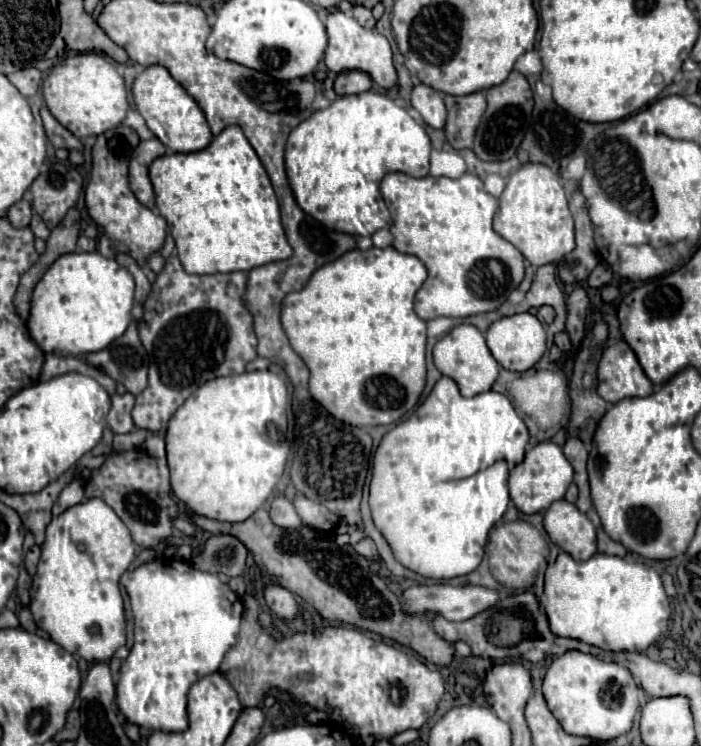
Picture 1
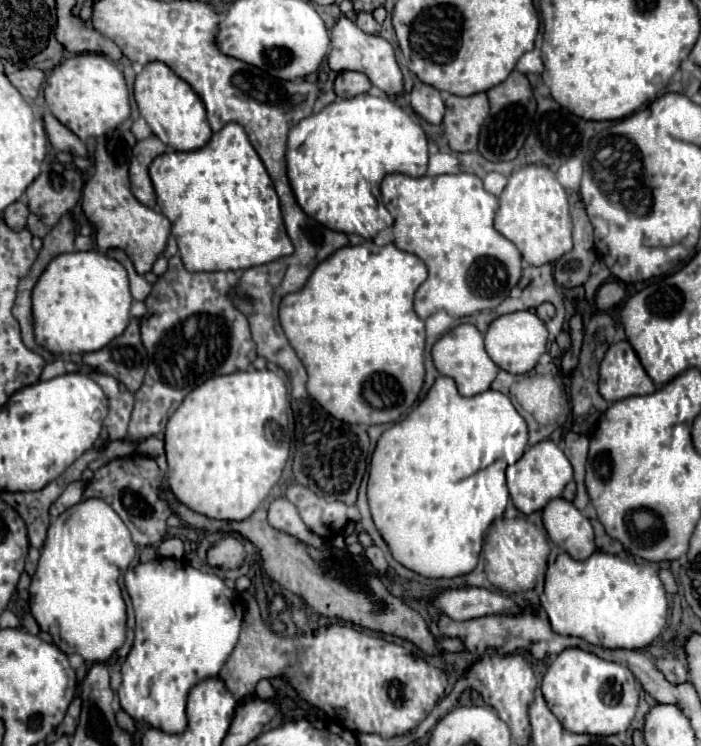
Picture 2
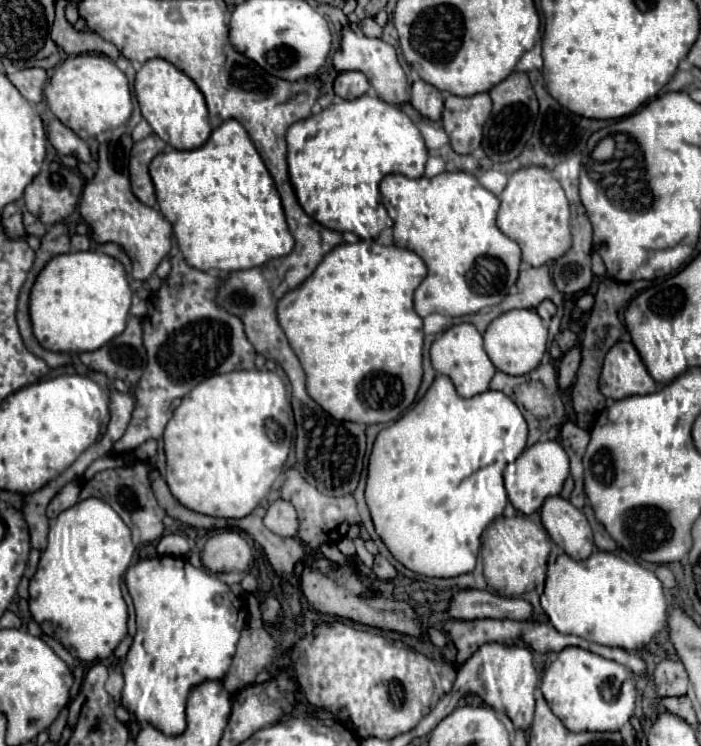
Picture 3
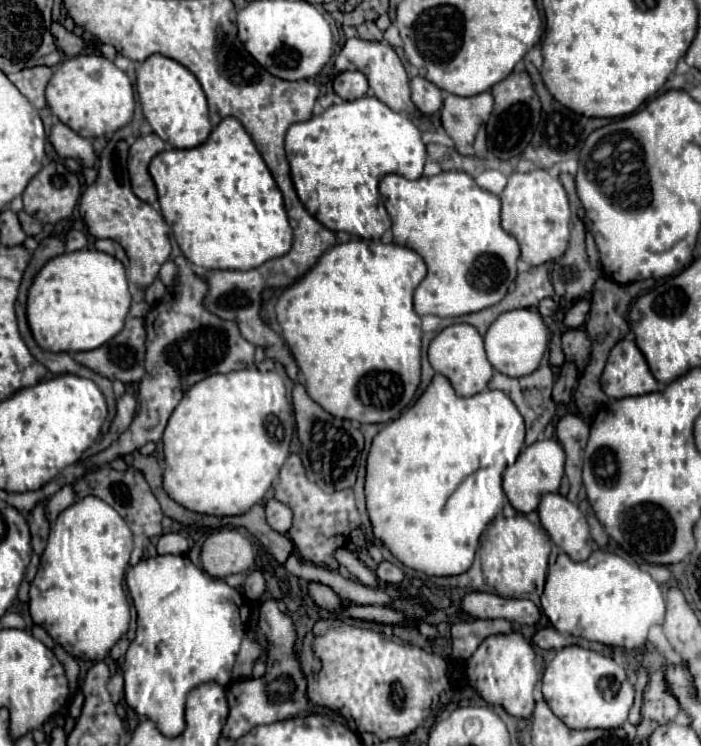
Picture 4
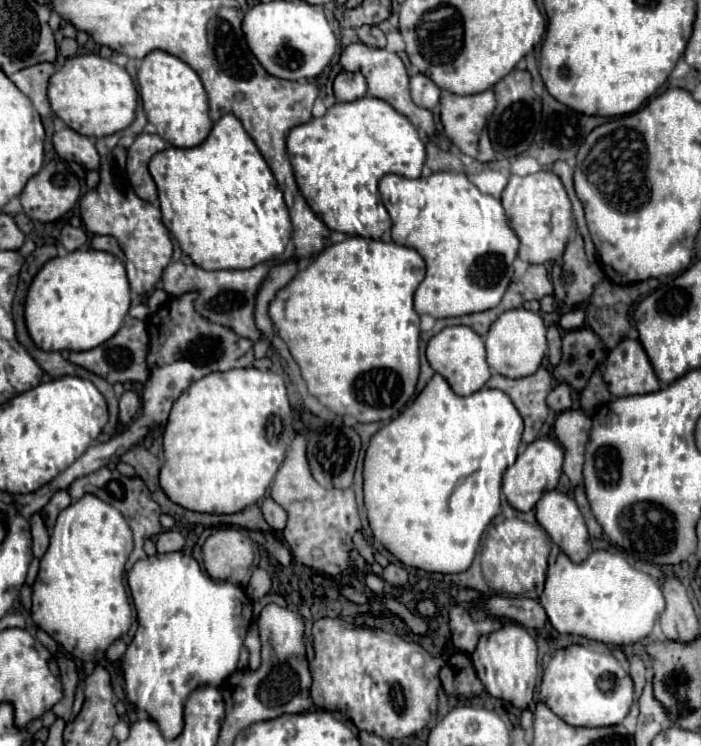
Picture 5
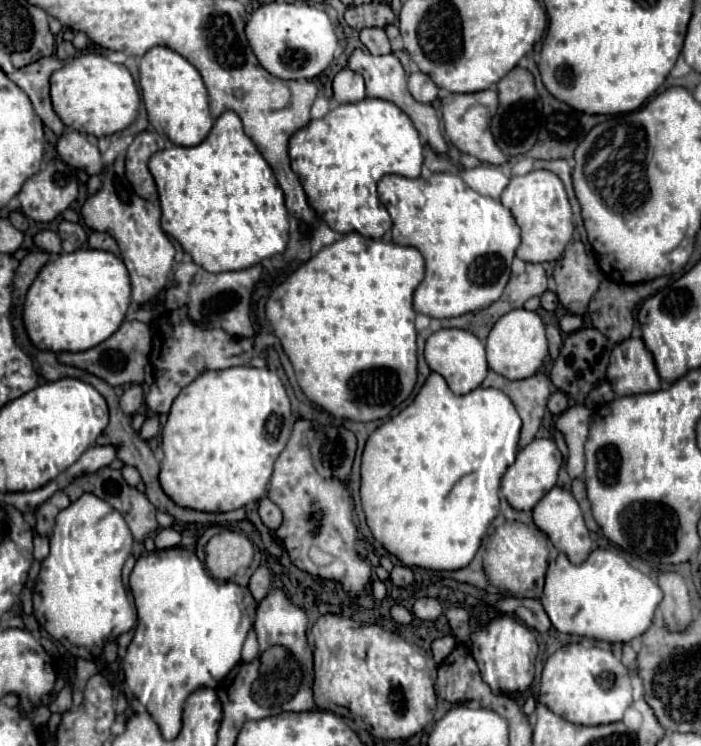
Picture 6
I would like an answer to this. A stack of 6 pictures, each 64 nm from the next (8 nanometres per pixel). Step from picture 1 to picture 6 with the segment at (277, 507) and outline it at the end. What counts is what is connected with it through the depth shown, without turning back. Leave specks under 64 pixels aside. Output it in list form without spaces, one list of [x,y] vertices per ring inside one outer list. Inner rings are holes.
[[[262,498],[260,506],[258,506],[258,514],[260,514],[260,520],[274,532],[276,528],[280,528],[282,524],[282,512],[280,508],[276,508],[276,504],[270,500],[270,498]]]

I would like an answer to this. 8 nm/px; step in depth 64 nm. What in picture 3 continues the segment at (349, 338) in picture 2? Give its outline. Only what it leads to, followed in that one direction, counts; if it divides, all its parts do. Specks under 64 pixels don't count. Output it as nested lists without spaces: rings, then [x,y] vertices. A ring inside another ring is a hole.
[[[374,240],[340,244],[304,284],[278,302],[278,322],[306,372],[306,390],[336,420],[386,424],[398,420],[414,402],[422,382],[422,318],[414,312],[412,294],[426,276],[426,264],[410,250],[382,246]]]

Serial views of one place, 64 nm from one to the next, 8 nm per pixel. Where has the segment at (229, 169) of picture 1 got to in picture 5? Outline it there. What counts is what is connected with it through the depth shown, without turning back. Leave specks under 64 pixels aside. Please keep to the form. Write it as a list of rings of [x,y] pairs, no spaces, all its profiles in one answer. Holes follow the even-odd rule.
[[[234,114],[222,116],[200,146],[168,148],[152,156],[150,174],[158,186],[162,222],[170,222],[170,232],[196,266],[244,270],[286,252],[292,224],[282,192]]]

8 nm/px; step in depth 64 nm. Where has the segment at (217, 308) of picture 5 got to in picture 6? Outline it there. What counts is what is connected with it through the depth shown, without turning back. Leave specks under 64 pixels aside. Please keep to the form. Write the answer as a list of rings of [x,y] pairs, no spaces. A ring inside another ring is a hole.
[[[178,264],[178,268],[172,274],[172,284],[164,290],[166,308],[174,310],[182,304],[188,304],[188,316],[196,324],[204,328],[222,328],[232,336],[242,338],[254,338],[254,322],[252,322],[252,292],[256,288],[256,282],[262,278],[264,268],[260,264],[236,270],[236,272],[220,272],[210,274],[198,264]]]

